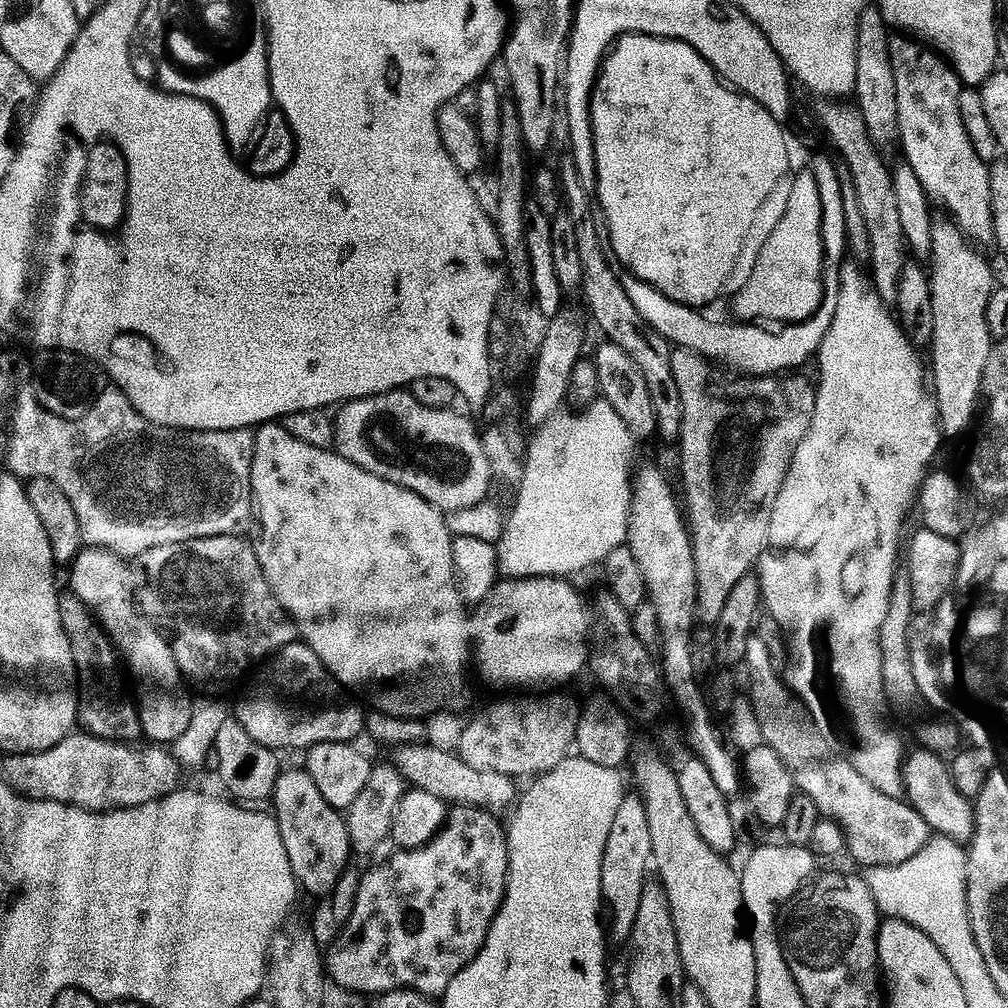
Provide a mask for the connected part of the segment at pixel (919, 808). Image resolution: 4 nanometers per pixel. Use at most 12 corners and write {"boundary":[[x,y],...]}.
{"boundary":[[909,755],[902,780],[933,833],[968,842],[974,804],[943,759]]}

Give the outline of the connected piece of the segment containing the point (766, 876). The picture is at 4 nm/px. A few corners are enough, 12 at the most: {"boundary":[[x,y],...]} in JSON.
{"boundary":[[768,844],[741,867],[758,1000],[786,990],[778,934],[789,904],[816,874],[801,846]]}

